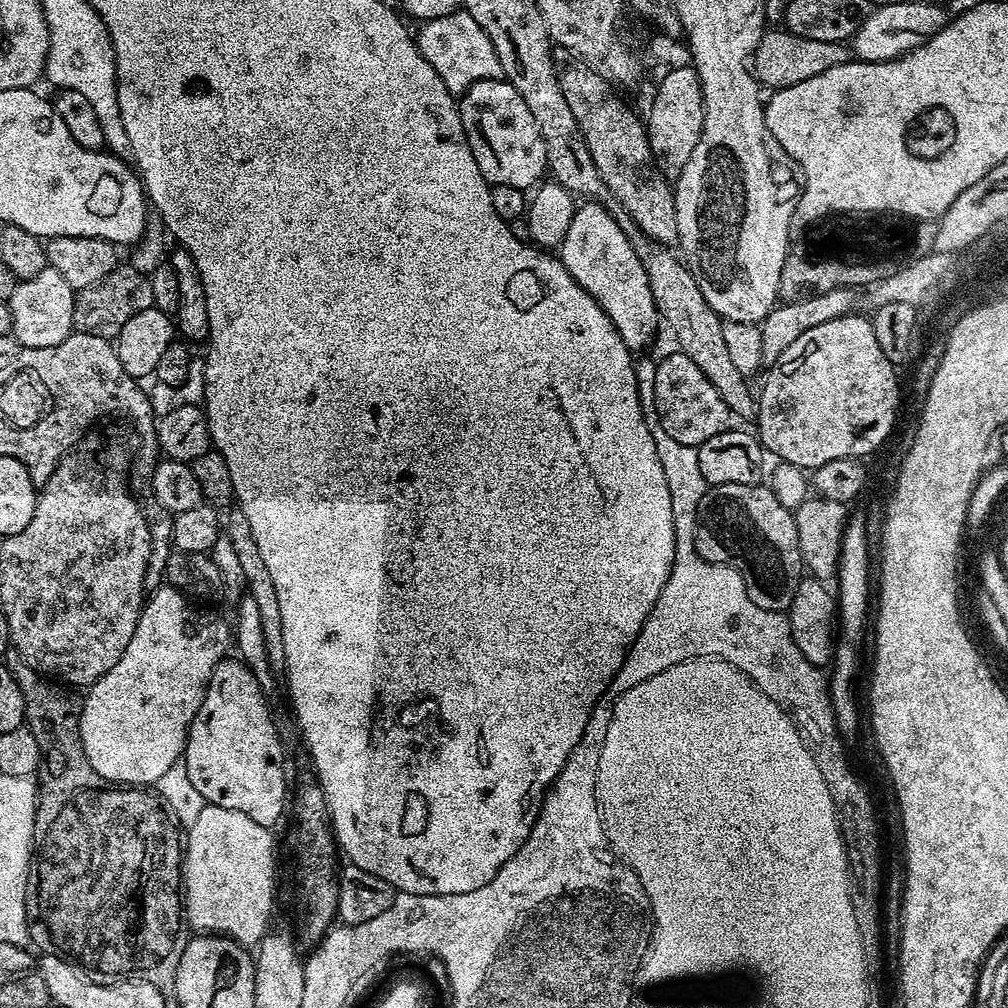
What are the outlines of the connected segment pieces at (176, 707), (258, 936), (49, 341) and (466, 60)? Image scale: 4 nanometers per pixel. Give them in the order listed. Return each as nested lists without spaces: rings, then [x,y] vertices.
[[[160,586],[155,589],[156,592],[152,597],[147,597],[146,603],[140,609],[140,620],[136,624],[134,634],[130,638],[130,642],[126,646],[126,650],[118,658],[116,665],[105,673],[104,676],[98,678],[95,684],[87,689],[88,697],[84,700],[84,705],[78,708],[78,731],[80,733],[80,741],[84,747],[86,758],[90,762],[90,766],[94,766],[94,770],[98,770],[98,774],[102,774],[102,778],[106,778],[109,782],[115,782],[125,786],[152,786],[156,780],[162,777],[172,766],[177,764],[181,759],[184,751],[184,741],[188,739],[188,728],[192,723],[200,700],[204,697],[204,690],[208,687],[208,679],[212,677],[212,672],[225,659],[227,648],[230,648],[230,624],[223,620],[220,616],[215,616],[212,612],[203,612],[200,608],[195,608],[193,601],[188,596],[181,593],[178,589],[169,586]]]
[[[205,804],[194,824],[186,828],[186,834],[188,840],[186,836],[182,848],[182,908],[187,923],[208,934],[230,936],[237,944],[259,945],[269,931],[272,894],[276,890],[276,844],[272,841],[273,833],[266,826],[254,822],[254,818],[238,814],[238,810]]]
[[[46,267],[42,274],[19,281],[14,294],[6,301],[12,319],[12,339],[27,348],[58,346],[58,342],[62,342],[74,331],[72,319],[75,301],[76,292],[70,282],[66,282],[66,278],[62,278],[62,274],[53,268]]]
[[[457,10],[446,14],[442,18],[425,20],[419,25],[420,33],[415,33],[414,39],[416,46],[422,58],[438,70],[438,78],[446,82],[446,90],[453,94],[463,94],[474,82],[483,80],[499,80],[504,75],[502,66],[498,62],[498,54],[494,50],[494,42],[478,26],[475,20],[467,10]]]

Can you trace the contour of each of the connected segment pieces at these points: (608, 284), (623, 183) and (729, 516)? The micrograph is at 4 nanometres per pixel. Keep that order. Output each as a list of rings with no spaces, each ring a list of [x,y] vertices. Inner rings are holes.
[[[584,202],[575,209],[570,230],[566,230],[563,242],[558,245],[558,259],[576,279],[578,286],[582,286],[582,290],[590,293],[598,302],[598,306],[602,306],[628,349],[637,350],[636,348],[644,348],[651,342],[652,331],[655,330],[656,324],[658,325],[654,294],[650,294],[650,282],[644,265],[640,263],[640,255],[636,253],[626,234],[622,234],[622,226],[618,226],[615,215],[611,211],[608,213],[600,204],[603,203]]]
[[[559,46],[551,49],[550,56],[553,61],[568,59],[558,68],[560,93],[570,105],[574,122],[578,122],[578,130],[590,150],[590,158],[594,158],[594,166],[608,187],[608,196],[620,203],[619,211],[628,215],[648,239],[654,242],[675,241],[677,220],[674,188],[656,171],[641,117],[639,120],[624,105],[623,98],[615,92],[617,89],[601,72],[592,69],[591,64],[569,58],[570,53]]]
[[[763,483],[718,484],[709,487],[698,506],[694,542],[696,553],[703,560],[709,560],[711,564],[725,564],[742,574],[750,602],[762,606],[762,610],[787,613],[790,602],[794,602],[794,590],[798,590],[798,582],[806,569],[798,546],[798,526],[793,509],[784,508],[771,488]]]

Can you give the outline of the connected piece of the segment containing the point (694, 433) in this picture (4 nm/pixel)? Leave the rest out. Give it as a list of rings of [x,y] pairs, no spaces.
[[[679,350],[672,353],[656,365],[654,374],[654,406],[658,414],[658,422],[662,422],[662,430],[674,438],[674,442],[682,442],[682,446],[699,448],[702,442],[714,438],[714,434],[722,434],[733,427],[732,411],[722,402],[722,394],[714,390],[714,385],[702,370],[698,370],[695,362],[690,362],[686,354]]]

